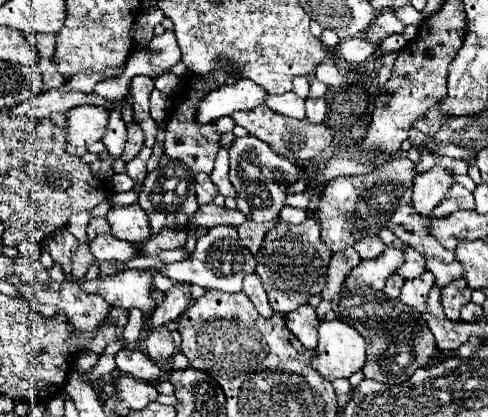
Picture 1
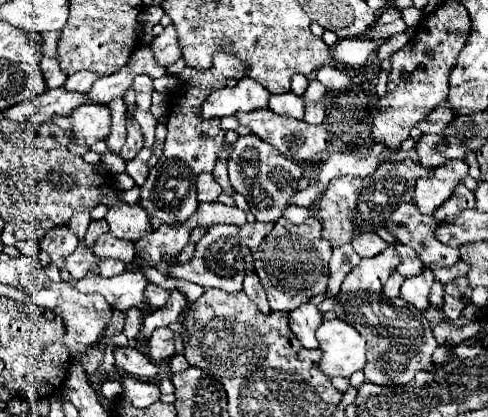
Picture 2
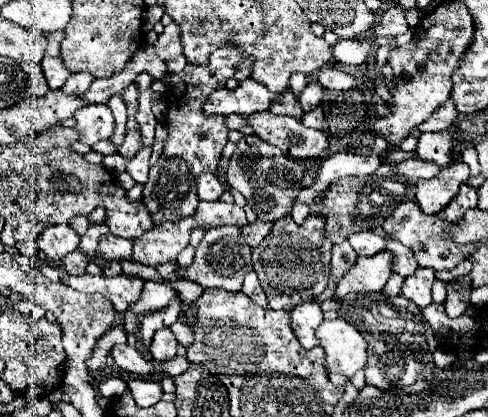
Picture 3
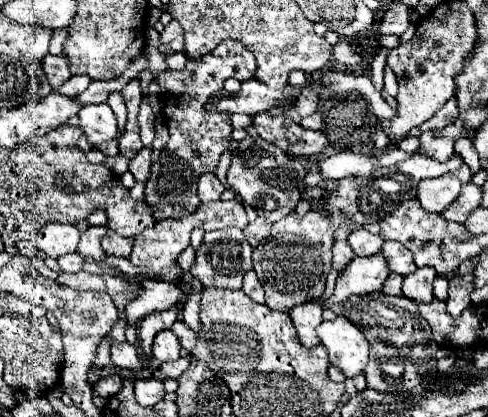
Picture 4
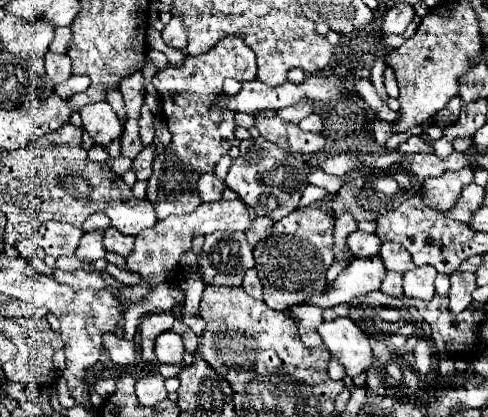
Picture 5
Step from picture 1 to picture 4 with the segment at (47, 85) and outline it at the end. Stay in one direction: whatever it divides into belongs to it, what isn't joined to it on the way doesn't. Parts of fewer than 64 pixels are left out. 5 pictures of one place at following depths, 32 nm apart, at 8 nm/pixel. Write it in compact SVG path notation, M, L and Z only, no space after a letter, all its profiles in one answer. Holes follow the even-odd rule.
M50 54L44 56L44 72L54 90L60 88L70 78L68 62L64 60L64 56L50 56Z

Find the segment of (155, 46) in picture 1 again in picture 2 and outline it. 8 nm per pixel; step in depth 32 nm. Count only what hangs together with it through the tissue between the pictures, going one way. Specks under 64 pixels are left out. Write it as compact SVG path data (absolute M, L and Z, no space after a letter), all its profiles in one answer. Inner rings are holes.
M168 26L160 36L156 36L156 38L150 42L150 48L152 48L152 52L154 52L156 62L158 62L160 66L164 66L164 68L168 68L170 64L174 64L174 62L182 56L180 44L178 44L178 40L176 40L176 32L174 32L174 30L176 30L176 28Z

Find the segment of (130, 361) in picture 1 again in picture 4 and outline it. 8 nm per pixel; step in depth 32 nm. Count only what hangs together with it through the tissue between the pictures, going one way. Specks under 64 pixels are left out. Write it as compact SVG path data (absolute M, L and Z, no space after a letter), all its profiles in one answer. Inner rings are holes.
M114 342L112 348L110 348L110 356L112 356L112 362L120 368L128 368L128 370L144 370L146 368L146 362L140 358L138 350L130 344L130 342Z

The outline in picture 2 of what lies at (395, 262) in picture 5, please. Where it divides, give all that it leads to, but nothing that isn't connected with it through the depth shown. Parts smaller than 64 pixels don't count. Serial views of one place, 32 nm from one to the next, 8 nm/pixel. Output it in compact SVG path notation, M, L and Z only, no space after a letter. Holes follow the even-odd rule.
M394 244L396 250L400 250L400 256L402 256L402 264L396 268L396 272L404 278L412 278L416 274L420 274L424 270L424 264L420 264L418 260L418 254L408 248L408 246L402 246L402 244Z

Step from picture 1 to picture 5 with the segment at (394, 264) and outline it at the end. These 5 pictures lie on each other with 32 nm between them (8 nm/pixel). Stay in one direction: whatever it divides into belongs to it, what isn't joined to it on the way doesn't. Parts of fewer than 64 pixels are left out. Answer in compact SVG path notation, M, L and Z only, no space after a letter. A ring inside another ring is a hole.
M380 256L354 258L348 268L344 268L334 280L334 286L326 288L326 292L322 292L320 296L308 298L308 304L316 304L326 310L336 304L352 302L354 298L380 290L386 272L388 270L384 270L384 262Z

